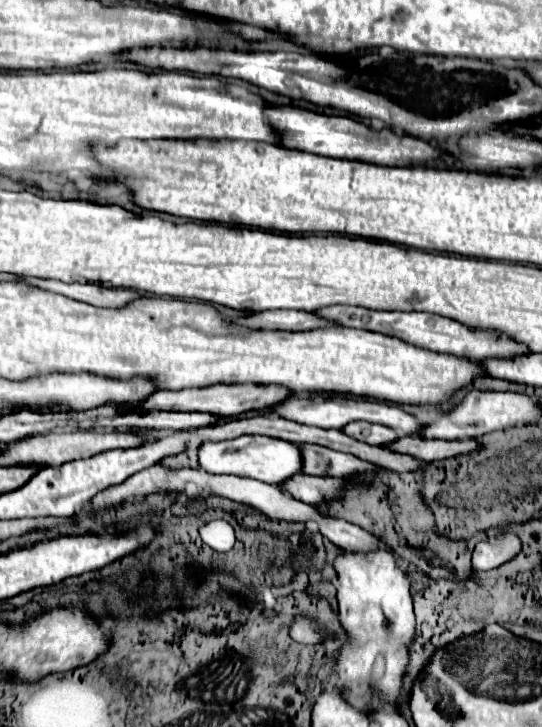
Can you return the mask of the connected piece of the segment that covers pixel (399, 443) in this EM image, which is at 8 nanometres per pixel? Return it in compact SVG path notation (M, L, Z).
M402 436L390 444L384 444L384 448L398 452L398 454L408 454L422 462L432 462L432 460L444 460L444 458L452 458L456 454L472 452L478 448L478 442L474 442L474 440L448 442L448 440L424 440L418 436Z

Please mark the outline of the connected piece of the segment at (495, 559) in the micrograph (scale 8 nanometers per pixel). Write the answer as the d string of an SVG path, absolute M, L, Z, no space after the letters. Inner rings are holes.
M506 532L496 542L478 542L472 554L472 568L474 570L492 570L500 564L508 562L520 552L520 540Z

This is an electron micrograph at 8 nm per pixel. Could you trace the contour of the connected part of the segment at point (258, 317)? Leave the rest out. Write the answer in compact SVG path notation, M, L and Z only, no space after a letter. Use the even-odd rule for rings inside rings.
M266 310L252 314L248 318L240 318L236 322L250 328L266 328L266 330L316 330L316 328L338 326L338 322L302 310Z

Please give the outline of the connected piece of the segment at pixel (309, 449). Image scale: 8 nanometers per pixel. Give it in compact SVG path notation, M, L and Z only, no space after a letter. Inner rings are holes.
M298 444L300 448L300 454L302 454L302 474L308 474L308 476L350 476L350 474L356 474L356 472L362 472L362 470L370 470L370 466L374 464L368 464L368 462L362 462L360 458L352 456L352 454L344 454L344 452L336 452L336 450L330 450L330 448L324 448L324 446L318 446L318 444Z

